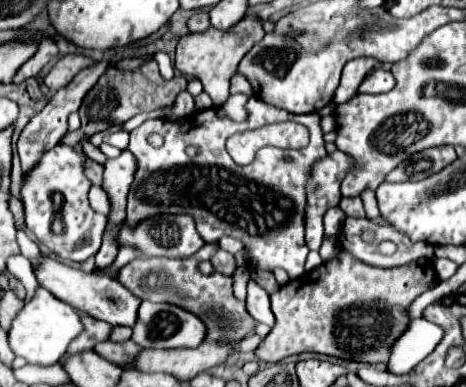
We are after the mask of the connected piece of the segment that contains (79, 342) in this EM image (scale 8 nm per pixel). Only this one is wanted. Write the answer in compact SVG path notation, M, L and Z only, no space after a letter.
M84 315L84 335L80 335L76 341L72 341L72 345L68 347L68 355L92 351L98 343L108 341L110 333L112 333L112 325Z

